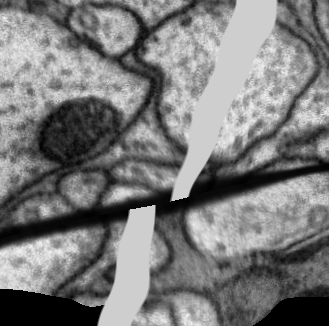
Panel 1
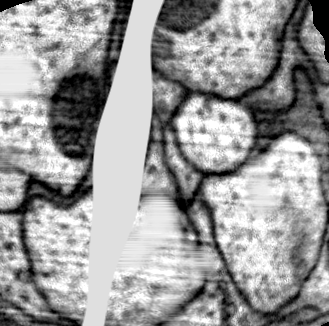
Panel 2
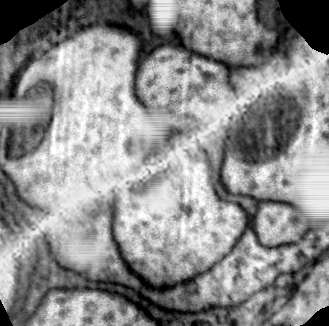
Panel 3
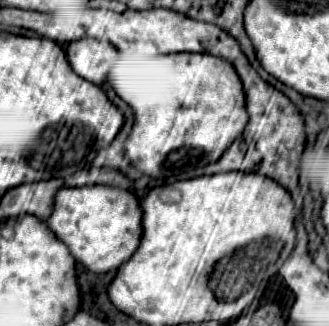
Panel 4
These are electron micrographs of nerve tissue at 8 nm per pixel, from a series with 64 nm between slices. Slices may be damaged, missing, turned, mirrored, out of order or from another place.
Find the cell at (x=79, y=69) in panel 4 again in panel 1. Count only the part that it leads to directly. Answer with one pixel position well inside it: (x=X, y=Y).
(x=117, y=33)

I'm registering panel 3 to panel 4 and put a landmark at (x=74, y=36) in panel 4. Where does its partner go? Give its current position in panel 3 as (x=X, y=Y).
(x=309, y=229)

